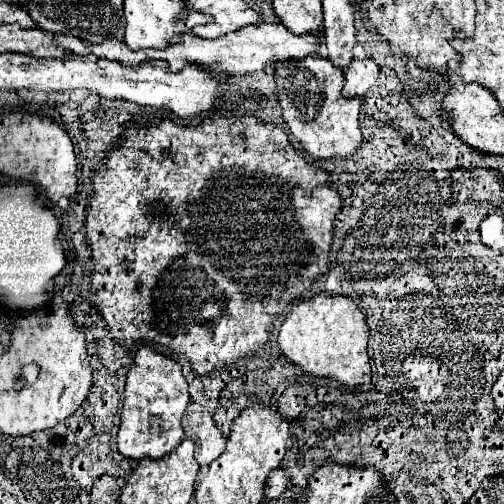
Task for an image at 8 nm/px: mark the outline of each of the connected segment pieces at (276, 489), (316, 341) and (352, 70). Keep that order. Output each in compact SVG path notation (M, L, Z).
M278 467L276 471L270 471L270 475L268 475L268 479L266 479L266 487L264 487L266 497L268 497L268 499L276 499L276 497L280 497L286 489L288 489L288 481L286 481L282 469Z
M324 291L296 303L278 333L278 345L292 363L300 365L310 375L332 377L348 387L370 383L372 379L366 343L368 325L360 307L346 295L330 295Z
M354 59L346 67L344 75L346 75L346 81L342 87L342 95L344 97L362 97L364 91L376 83L378 65L374 63L374 59L364 59L364 61Z

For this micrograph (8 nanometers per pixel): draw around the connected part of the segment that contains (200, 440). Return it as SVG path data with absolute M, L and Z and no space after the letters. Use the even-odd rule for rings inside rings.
M194 403L188 405L188 411L182 417L182 429L184 435L196 443L196 461L200 467L208 467L222 453L226 439L206 409Z

